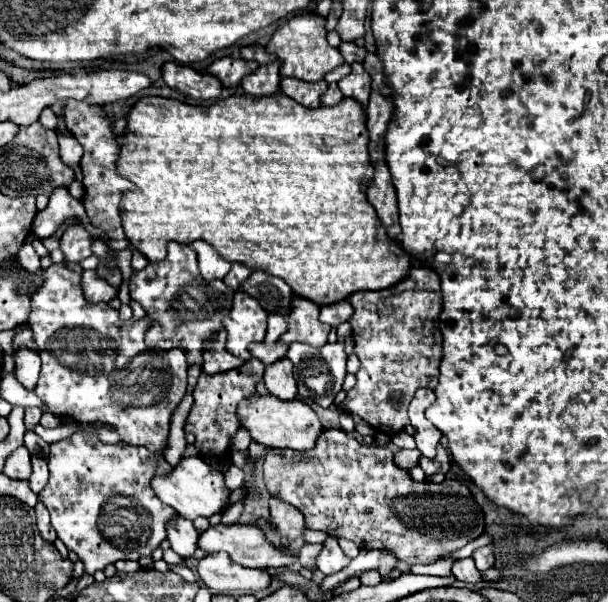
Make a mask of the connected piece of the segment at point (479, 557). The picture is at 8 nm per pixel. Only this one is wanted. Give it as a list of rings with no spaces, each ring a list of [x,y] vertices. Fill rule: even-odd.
[[[481,546],[473,552],[473,560],[477,564],[479,570],[487,570],[493,566],[493,552],[491,552],[491,546]]]

